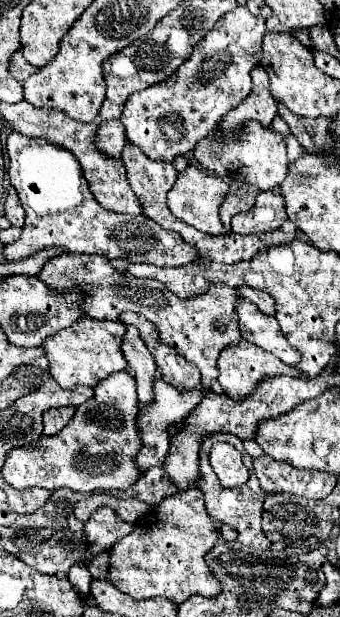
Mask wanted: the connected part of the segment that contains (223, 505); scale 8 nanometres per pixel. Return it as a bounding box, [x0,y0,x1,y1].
[199,433,271,551]

